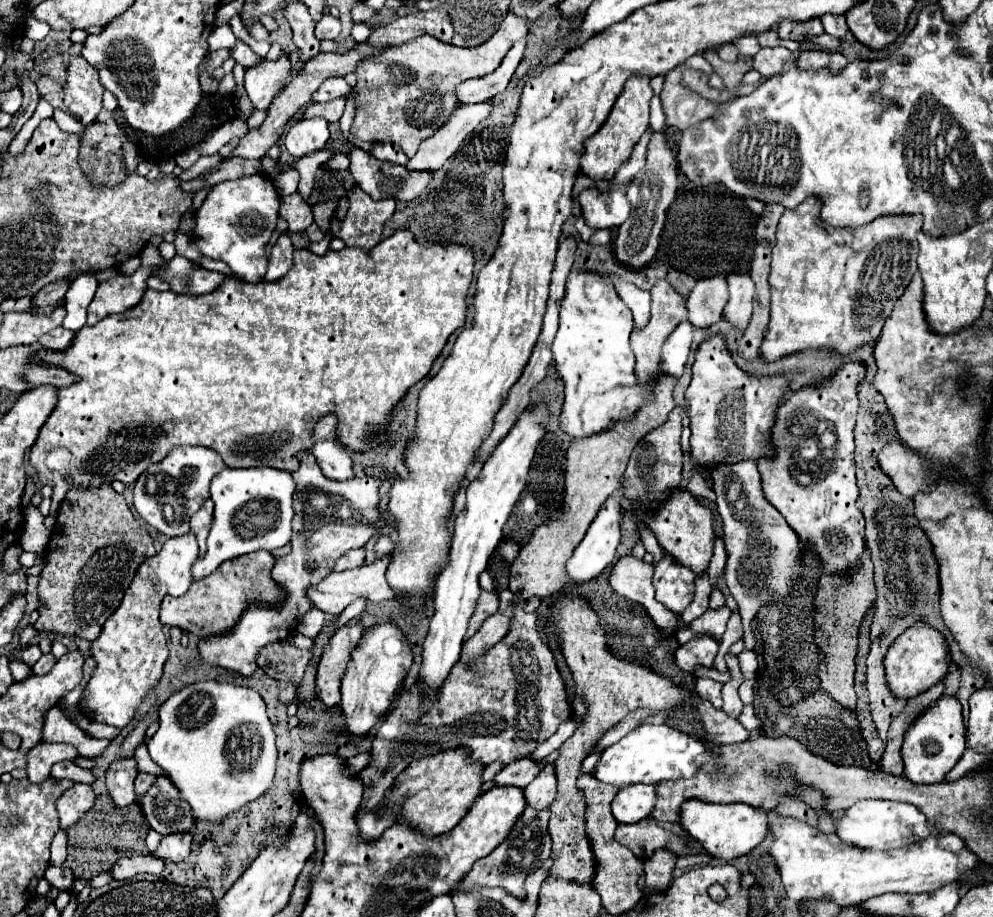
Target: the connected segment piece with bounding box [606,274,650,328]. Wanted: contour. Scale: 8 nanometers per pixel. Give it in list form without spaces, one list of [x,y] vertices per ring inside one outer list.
[[[606,274],[606,278],[614,284],[614,288],[618,290],[618,296],[624,300],[624,304],[632,310],[634,326],[636,328],[646,326],[646,322],[650,318],[650,292],[640,290],[636,284],[626,282],[622,276]]]

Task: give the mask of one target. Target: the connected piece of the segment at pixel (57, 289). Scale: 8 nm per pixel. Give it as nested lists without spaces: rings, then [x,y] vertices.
[[[60,278],[60,280],[48,284],[48,288],[42,288],[34,296],[36,304],[38,306],[56,306],[56,304],[64,302],[64,296],[66,296],[66,290],[70,288],[70,284],[72,284],[72,280],[68,280],[68,278],[64,278],[64,280]]]

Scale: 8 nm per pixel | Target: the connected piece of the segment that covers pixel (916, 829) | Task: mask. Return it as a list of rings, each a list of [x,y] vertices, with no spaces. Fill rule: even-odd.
[[[860,800],[846,810],[838,820],[838,838],[846,844],[858,844],[858,848],[870,850],[894,850],[908,844],[916,844],[930,834],[926,816],[914,806],[892,800]]]

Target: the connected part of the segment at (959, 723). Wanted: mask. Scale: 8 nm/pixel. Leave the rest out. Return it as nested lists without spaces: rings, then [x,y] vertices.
[[[942,694],[938,700],[930,704],[908,728],[904,734],[902,760],[904,760],[904,776],[914,784],[938,784],[946,778],[946,774],[956,766],[966,750],[966,728],[962,720],[962,704],[956,696]]]

